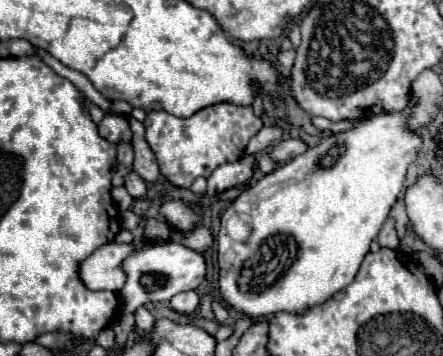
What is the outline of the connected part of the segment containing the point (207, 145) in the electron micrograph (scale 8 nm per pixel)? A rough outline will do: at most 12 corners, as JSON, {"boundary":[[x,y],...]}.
{"boundary":[[252,106],[146,114],[146,142],[178,188],[234,162],[262,128]]}

